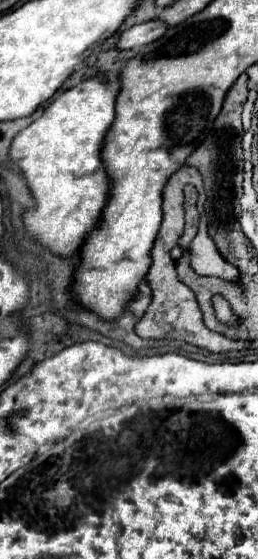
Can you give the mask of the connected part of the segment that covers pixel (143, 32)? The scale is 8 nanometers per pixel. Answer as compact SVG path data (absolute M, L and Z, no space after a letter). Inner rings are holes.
M149 20L149 22L143 22L143 24L131 26L129 30L119 34L115 48L117 50L129 50L129 48L145 46L145 44L161 38L161 34L165 34L165 30L167 30L167 26L159 20Z

